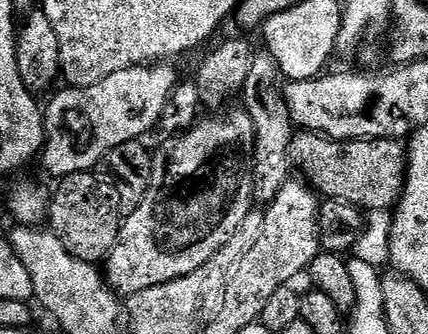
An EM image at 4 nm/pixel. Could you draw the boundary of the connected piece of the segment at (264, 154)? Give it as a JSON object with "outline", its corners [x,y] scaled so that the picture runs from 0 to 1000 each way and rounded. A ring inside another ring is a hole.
{"outline":[[[619,144],[589,159],[582,228],[563,272],[565,326],[577,332],[582,359],[591,359],[596,386],[596,566],[598,608],[631,611],[643,602],[647,575],[682,530],[682,488],[675,482],[680,422],[689,413],[694,380],[680,359],[680,338],[657,302],[657,225],[638,168]]]}

